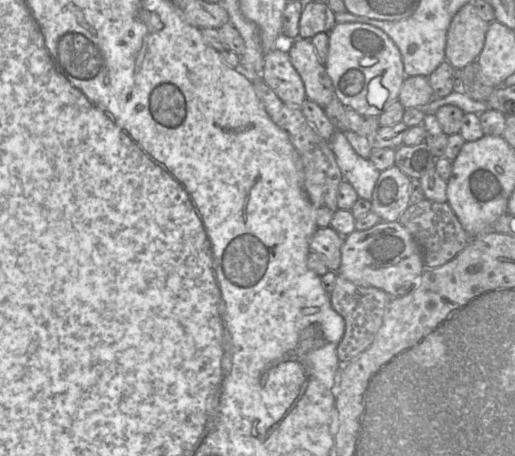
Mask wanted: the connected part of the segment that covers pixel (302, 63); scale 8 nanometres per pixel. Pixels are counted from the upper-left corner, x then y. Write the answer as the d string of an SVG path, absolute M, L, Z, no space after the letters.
M295 39L288 54L304 83L307 99L327 106L335 98L335 90L311 39Z

